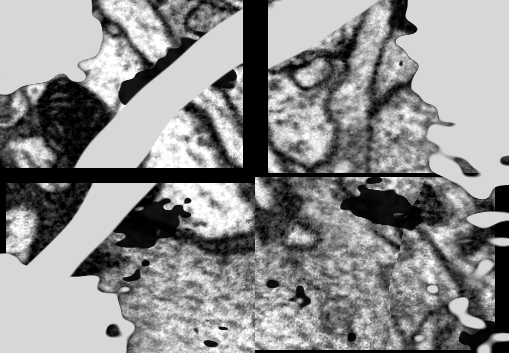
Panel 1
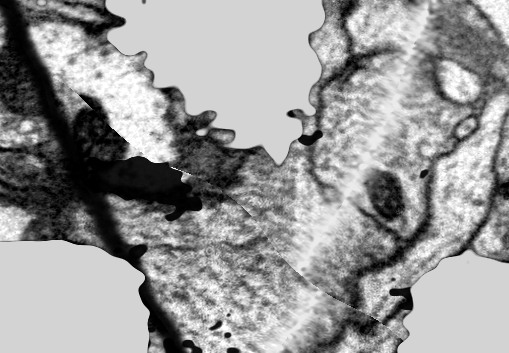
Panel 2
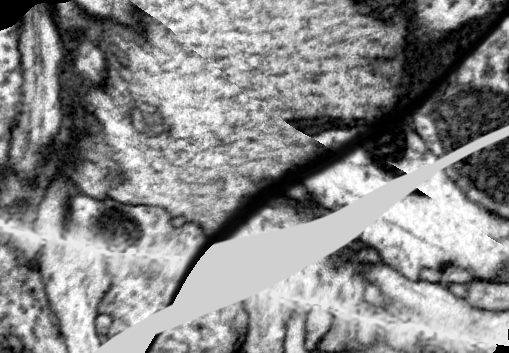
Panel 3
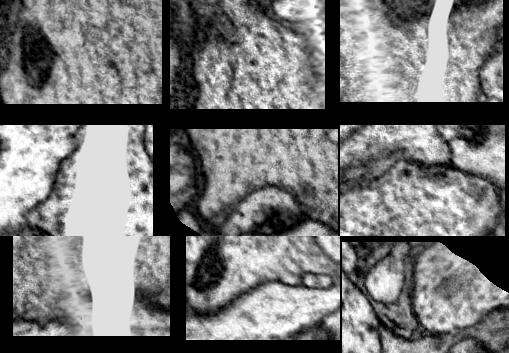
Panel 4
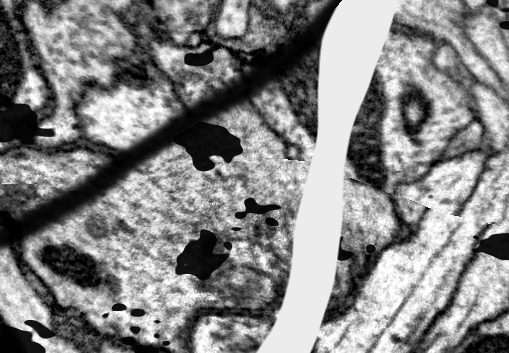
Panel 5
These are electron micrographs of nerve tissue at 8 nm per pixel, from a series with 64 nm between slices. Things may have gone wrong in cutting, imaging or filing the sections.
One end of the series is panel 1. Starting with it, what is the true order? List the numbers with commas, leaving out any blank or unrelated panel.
1, 3, 2, 4, 5

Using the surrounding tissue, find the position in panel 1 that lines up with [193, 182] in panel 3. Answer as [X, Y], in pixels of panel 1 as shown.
[324, 240]

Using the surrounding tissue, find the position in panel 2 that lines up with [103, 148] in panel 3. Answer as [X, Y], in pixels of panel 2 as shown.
[365, 279]

